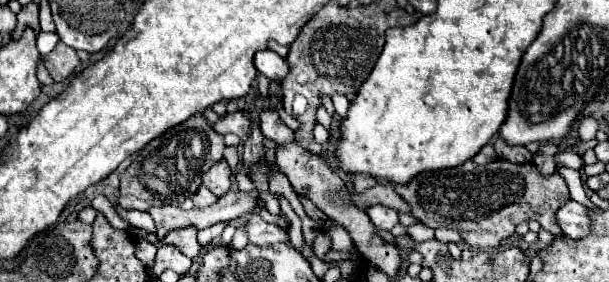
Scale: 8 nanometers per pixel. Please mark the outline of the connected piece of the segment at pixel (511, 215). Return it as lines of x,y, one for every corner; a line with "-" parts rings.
495,159
483,167
473,161
467,161
459,167
449,167
445,171
423,171
421,175
415,175
409,183
393,185
393,187
409,203
411,217
415,217
417,221
421,221
431,229
447,227
459,231
463,241
479,251
497,247
505,237
511,237
515,233
515,227
519,223
531,219
535,219
541,225
541,229
553,235
561,235
561,229
555,219
555,211
569,201
567,183
559,173
543,177
533,163
511,163
507,159

